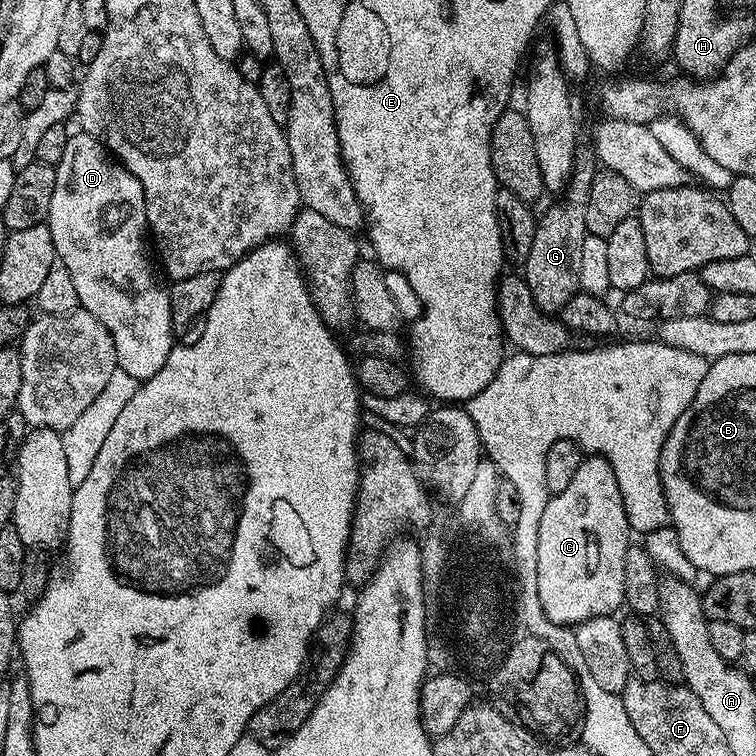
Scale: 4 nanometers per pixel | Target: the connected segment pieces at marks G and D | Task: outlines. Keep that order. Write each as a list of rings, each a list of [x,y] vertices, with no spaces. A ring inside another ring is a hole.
[[[591,151],[577,155],[572,176],[568,180],[565,198],[561,204],[552,204],[537,219],[534,242],[530,254],[522,261],[522,275],[534,294],[534,302],[541,312],[559,314],[575,292],[580,291],[578,262],[582,258],[582,242],[588,235],[586,226],[586,198],[590,196],[590,182],[594,182],[598,168]]]
[[[83,130],[73,131],[69,135],[62,162],[54,167],[54,198],[50,198],[50,214],[46,223],[50,234],[54,234],[57,261],[66,266],[66,270],[70,270],[70,278],[74,278],[80,308],[110,330],[112,345],[116,347],[116,363],[121,370],[137,382],[154,378],[154,374],[162,370],[162,362],[166,362],[174,346],[174,333],[170,322],[168,288],[156,281],[156,272],[148,257],[150,244],[144,241],[144,235],[147,237],[150,229],[142,182],[127,172],[96,137]]]

